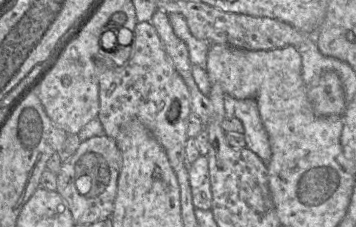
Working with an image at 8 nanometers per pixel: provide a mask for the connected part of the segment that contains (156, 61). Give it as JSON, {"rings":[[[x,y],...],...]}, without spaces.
{"rings":[[[151,22],[137,23],[130,45],[117,43],[112,50],[97,54],[97,79],[99,86],[97,118],[102,123],[106,136],[116,139],[122,125],[130,120],[138,120],[160,143],[174,171],[186,162],[187,118],[191,113],[190,91],[183,78],[169,62],[161,39]]]}

